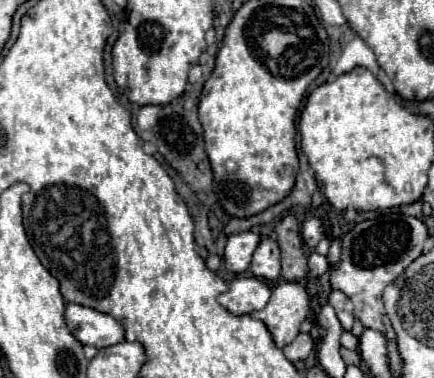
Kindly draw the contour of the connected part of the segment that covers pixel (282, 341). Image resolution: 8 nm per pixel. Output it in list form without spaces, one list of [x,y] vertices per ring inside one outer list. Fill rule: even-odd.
[[[282,281],[274,287],[270,303],[262,311],[254,311],[254,319],[262,321],[274,337],[276,347],[284,349],[300,333],[300,325],[312,315],[310,295],[304,283]]]

